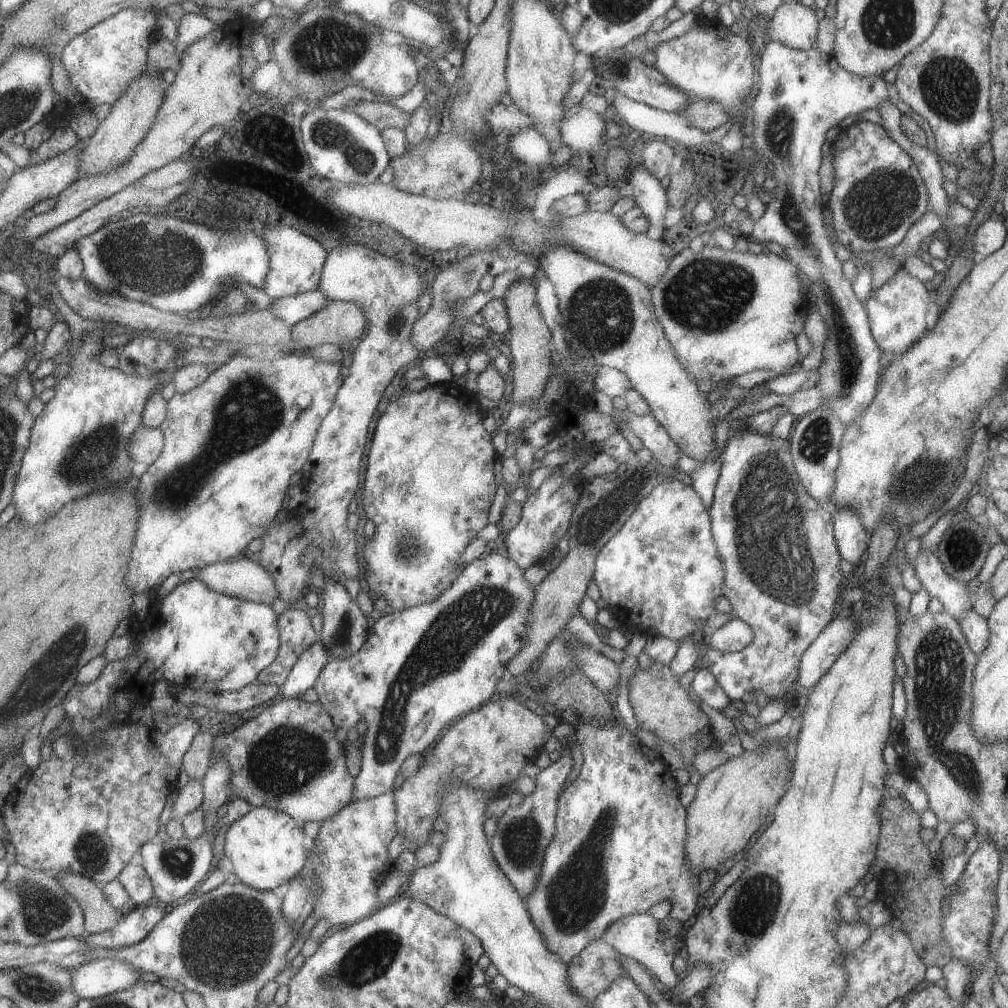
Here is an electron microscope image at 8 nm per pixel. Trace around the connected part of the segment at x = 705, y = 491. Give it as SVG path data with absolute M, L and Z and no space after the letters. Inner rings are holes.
M685 455L677 459L677 468L686 475L694 477L702 503L707 510L712 503L714 486L720 471L721 461L720 456L711 462L697 462L697 460Z

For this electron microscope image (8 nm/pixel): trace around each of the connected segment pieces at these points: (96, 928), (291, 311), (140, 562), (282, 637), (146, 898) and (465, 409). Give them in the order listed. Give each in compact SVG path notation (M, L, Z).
M55 871L53 876L79 903L84 916L86 934L100 933L112 929L122 917L122 910L113 908L106 900L99 884L87 877L70 871Z
M319 289L273 299L269 308L289 326L323 310L329 302Z
M295 354L283 355L273 361L254 361L250 358L232 356L230 362L223 363L217 370L195 388L186 393L173 393L165 405L165 418L159 424L164 442L161 454L148 466L145 472L137 478L135 492L136 502L139 504L139 524L137 534L134 536L133 552L129 557L128 569L125 575L126 585L134 592L148 590L152 595L155 589L170 574L181 573L183 570L199 569L202 566L227 561L229 558L247 555L245 548L252 538L261 537L273 518L283 508L283 498L289 485L289 476L302 470L311 450L317 429L323 417L329 412L334 401L335 393L340 387L343 378L338 372L337 363L315 361L313 357L297 356Z
M288 606L277 615L278 651L274 661L257 674L257 683L282 686L297 657L310 644L319 640L309 619L310 616L294 606Z
M138 860L127 863L117 875L117 880L129 895L130 904L141 905L152 902L152 884Z
M437 383L428 385L418 392L404 392L391 404L387 404L385 410L379 417L373 435L371 436L371 446L367 454L367 462L364 476L364 488L361 502L367 520L375 525L375 530L370 537L361 539L359 544L359 558L362 564L361 582L364 589L374 600L378 596L383 596L389 610L402 611L415 605L433 602L439 595L455 582L459 573L465 568L460 563L461 553L464 548L476 537L476 534L488 523L487 511L495 494L495 460L498 458L493 449L491 439L493 435L488 434L481 425L481 421L486 415L486 411L480 406L477 398L468 392L463 386L449 383Z

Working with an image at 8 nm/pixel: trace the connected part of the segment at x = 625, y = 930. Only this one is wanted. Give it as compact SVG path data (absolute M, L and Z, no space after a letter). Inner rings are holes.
M635 913L616 920L600 936L608 945L611 945L617 954L624 954L633 958L645 967L645 970L653 977L657 978L664 988L669 991L679 982L677 975L673 973L671 961L676 956L678 938L660 929L659 922L649 913Z

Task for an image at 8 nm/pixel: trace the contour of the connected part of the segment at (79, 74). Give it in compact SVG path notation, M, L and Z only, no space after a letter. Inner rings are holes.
M123 9L74 36L62 50L60 61L69 82L80 95L80 106L92 111L101 104L113 105L130 82L145 70L147 47L159 37L152 9Z

